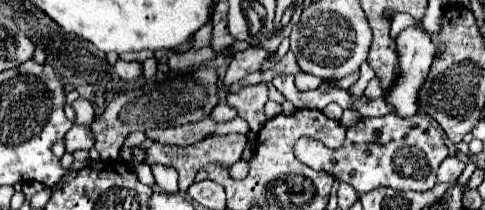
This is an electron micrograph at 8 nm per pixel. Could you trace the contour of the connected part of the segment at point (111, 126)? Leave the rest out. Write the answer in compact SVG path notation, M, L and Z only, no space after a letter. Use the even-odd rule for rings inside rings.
M201 66L195 70L171 72L163 78L153 78L137 90L115 96L105 108L105 112L93 120L91 130L95 136L95 150L99 152L101 160L117 160L123 138L129 132L135 132L135 130L143 132L149 128L167 128L167 126L203 120L209 116L215 104L217 104L215 68Z

